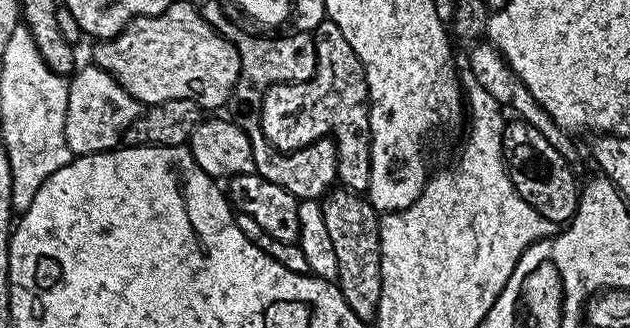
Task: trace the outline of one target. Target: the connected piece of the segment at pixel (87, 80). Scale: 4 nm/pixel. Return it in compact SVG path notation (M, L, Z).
M95 63L77 67L74 75L68 80L68 105L66 106L66 142L70 146L73 157L89 156L95 152L109 151L121 143L126 129L134 118L138 118L142 105L129 92L122 90L122 86L109 72L96 67Z

